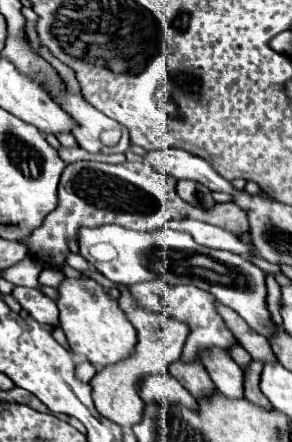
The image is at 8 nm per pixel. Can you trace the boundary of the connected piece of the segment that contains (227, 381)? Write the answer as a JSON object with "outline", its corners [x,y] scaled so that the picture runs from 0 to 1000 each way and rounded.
{"outline":[[[723,790],[723,799],[695,799],[688,821],[764,894],[798,903],[832,898],[832,835],[805,826],[784,799],[764,799],[764,790]]]}

